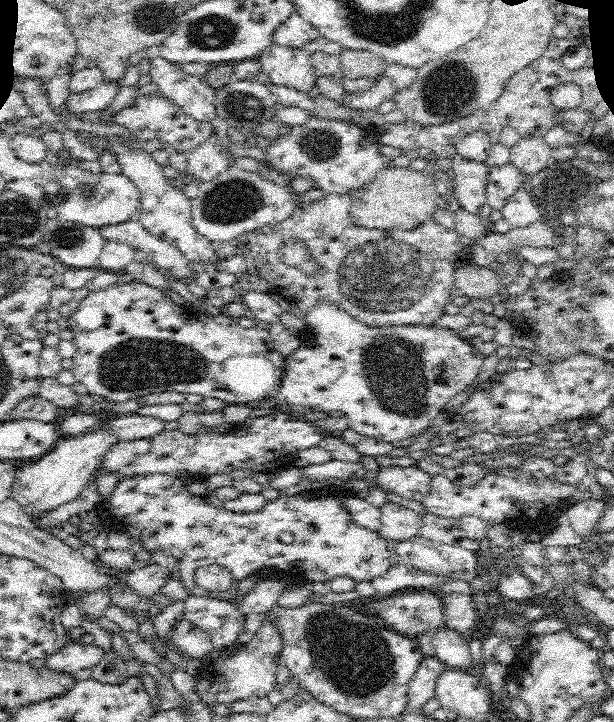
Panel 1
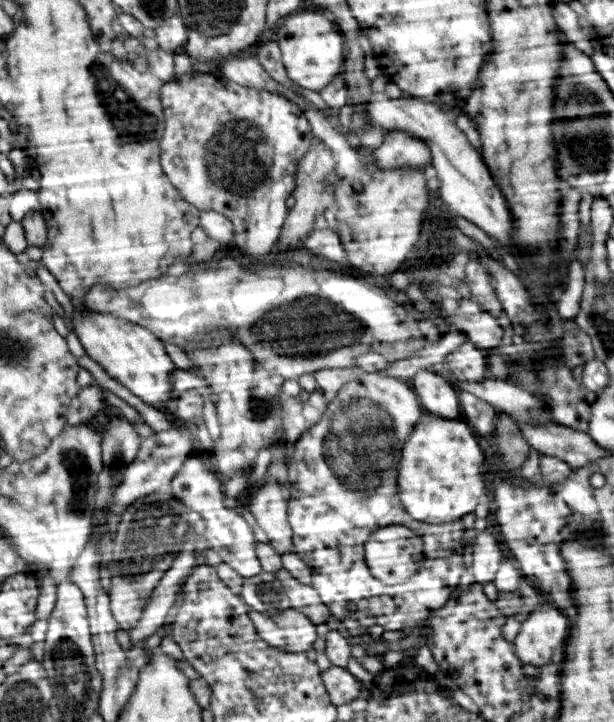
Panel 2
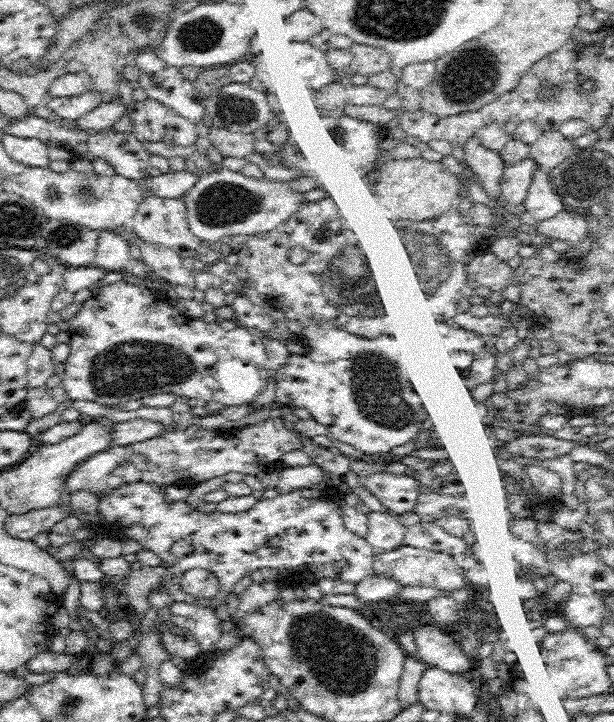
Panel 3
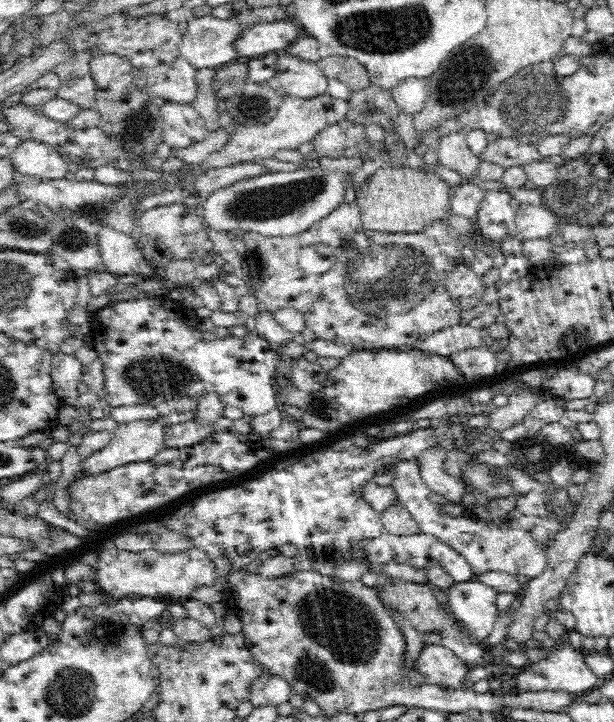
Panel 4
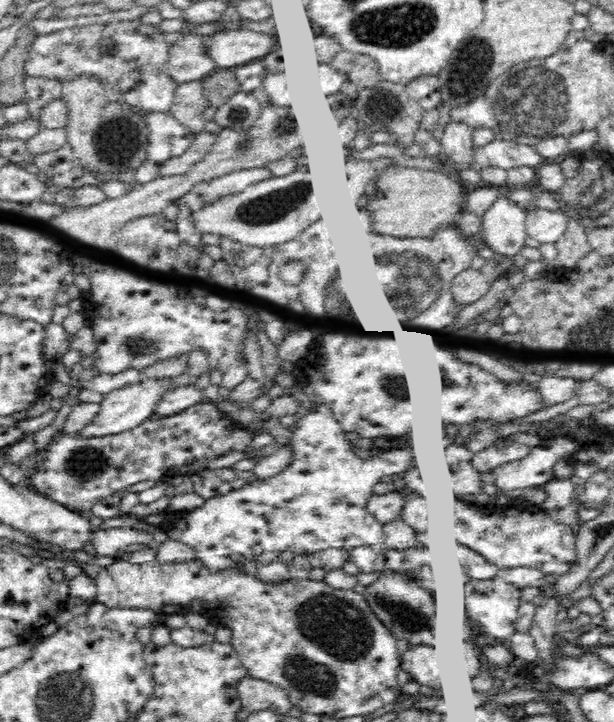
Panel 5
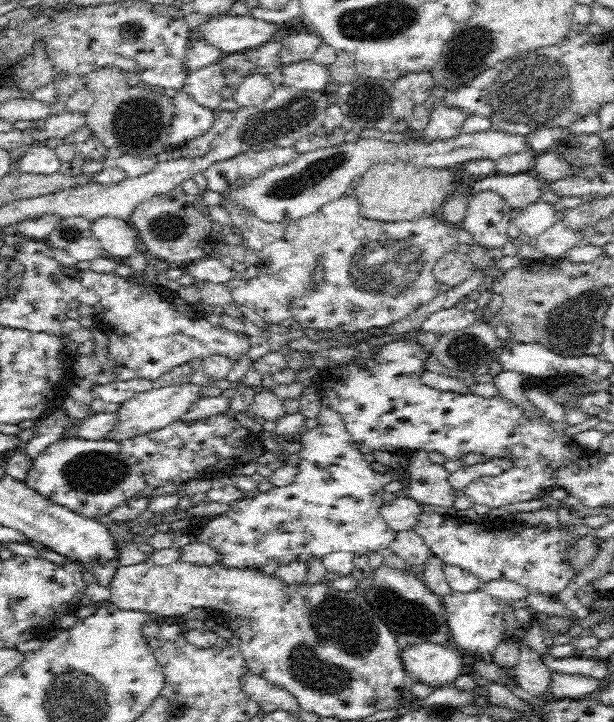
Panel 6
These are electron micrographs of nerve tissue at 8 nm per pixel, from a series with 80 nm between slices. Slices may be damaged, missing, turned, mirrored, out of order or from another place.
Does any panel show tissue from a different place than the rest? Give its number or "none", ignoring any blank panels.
2

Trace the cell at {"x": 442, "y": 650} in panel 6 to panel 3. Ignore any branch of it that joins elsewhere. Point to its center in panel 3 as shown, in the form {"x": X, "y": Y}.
{"x": 441, "y": 692}

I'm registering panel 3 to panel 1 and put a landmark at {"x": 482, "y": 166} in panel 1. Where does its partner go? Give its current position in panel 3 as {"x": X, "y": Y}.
{"x": 501, "y": 158}

